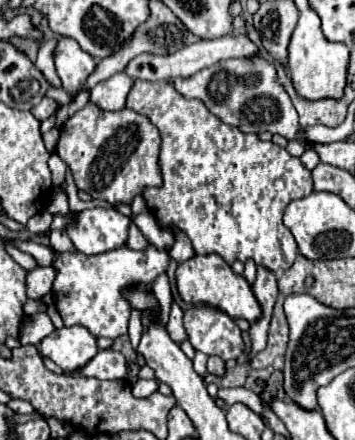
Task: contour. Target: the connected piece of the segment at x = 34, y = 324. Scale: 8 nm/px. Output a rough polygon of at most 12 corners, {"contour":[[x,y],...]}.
{"contour":[[36,313],[24,321],[22,345],[38,345],[54,331],[46,313]]}

